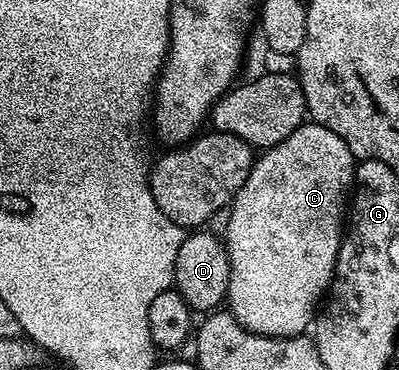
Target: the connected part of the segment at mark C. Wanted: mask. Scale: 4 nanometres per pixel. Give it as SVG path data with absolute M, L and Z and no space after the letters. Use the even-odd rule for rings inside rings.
M314 121L304 122L302 127L298 127L296 131L289 133L289 137L285 137L285 141L266 148L256 158L255 165L251 168L245 185L241 185L241 189L235 194L229 208L231 216L227 219L227 235L225 234L227 256L231 266L229 269L229 289L227 290L225 303L232 317L245 330L251 331L254 335L268 335L274 339L288 339L294 335L304 334L312 326L317 315L317 308L324 296L328 294L331 280L335 277L335 258L339 255L339 245L343 242L345 234L345 199L343 203L343 194L346 191L348 194L352 190L356 166L357 160L352 155L349 145L345 145L345 141L341 137L337 137L337 133L333 133L333 129L325 129L325 125Z

